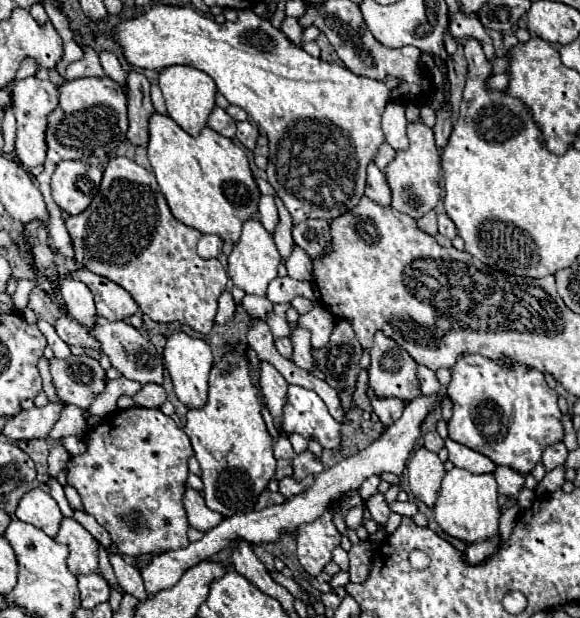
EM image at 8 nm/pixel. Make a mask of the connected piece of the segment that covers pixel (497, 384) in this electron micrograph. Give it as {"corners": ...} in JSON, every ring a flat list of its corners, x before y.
{"corners":[[465,353,451,367,447,395,453,401,449,437,491,457,497,465,529,473,541,461,543,449,563,439,557,393,545,383,541,371,525,363,509,357,493,361,477,353]]}

